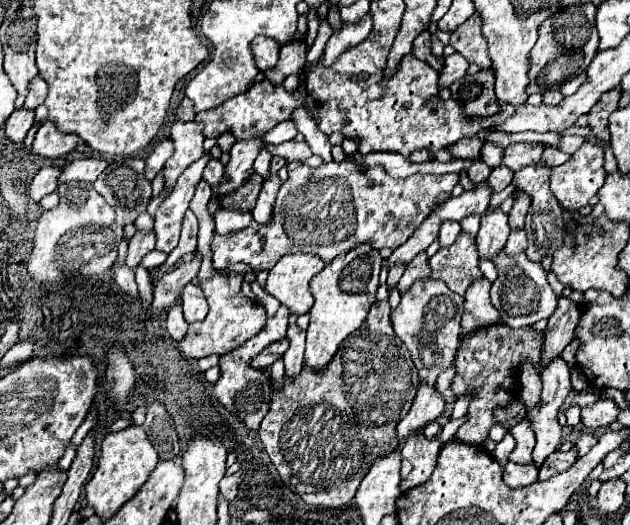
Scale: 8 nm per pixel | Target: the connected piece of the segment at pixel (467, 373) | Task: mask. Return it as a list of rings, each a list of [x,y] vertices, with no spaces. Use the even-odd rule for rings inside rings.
[[[501,322],[491,324],[489,328],[481,328],[481,332],[471,332],[461,340],[461,348],[455,356],[455,376],[451,382],[451,390],[457,396],[463,396],[469,390],[477,390],[469,404],[467,420],[457,430],[455,438],[465,444],[483,444],[491,426],[495,424],[493,410],[497,406],[505,406],[507,402],[517,398],[519,392],[519,366],[525,358],[529,358],[535,368],[539,368],[539,354],[543,346],[543,332],[533,330],[529,326],[525,328],[509,328]]]

